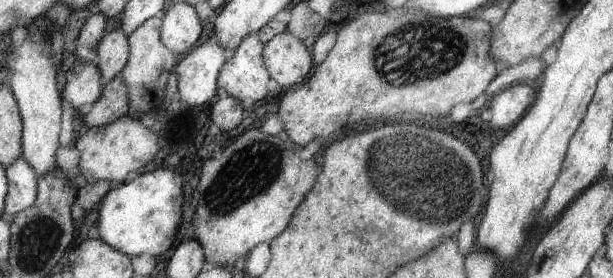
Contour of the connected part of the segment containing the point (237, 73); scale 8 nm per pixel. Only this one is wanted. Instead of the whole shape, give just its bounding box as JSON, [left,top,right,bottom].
[220,20,286,102]

